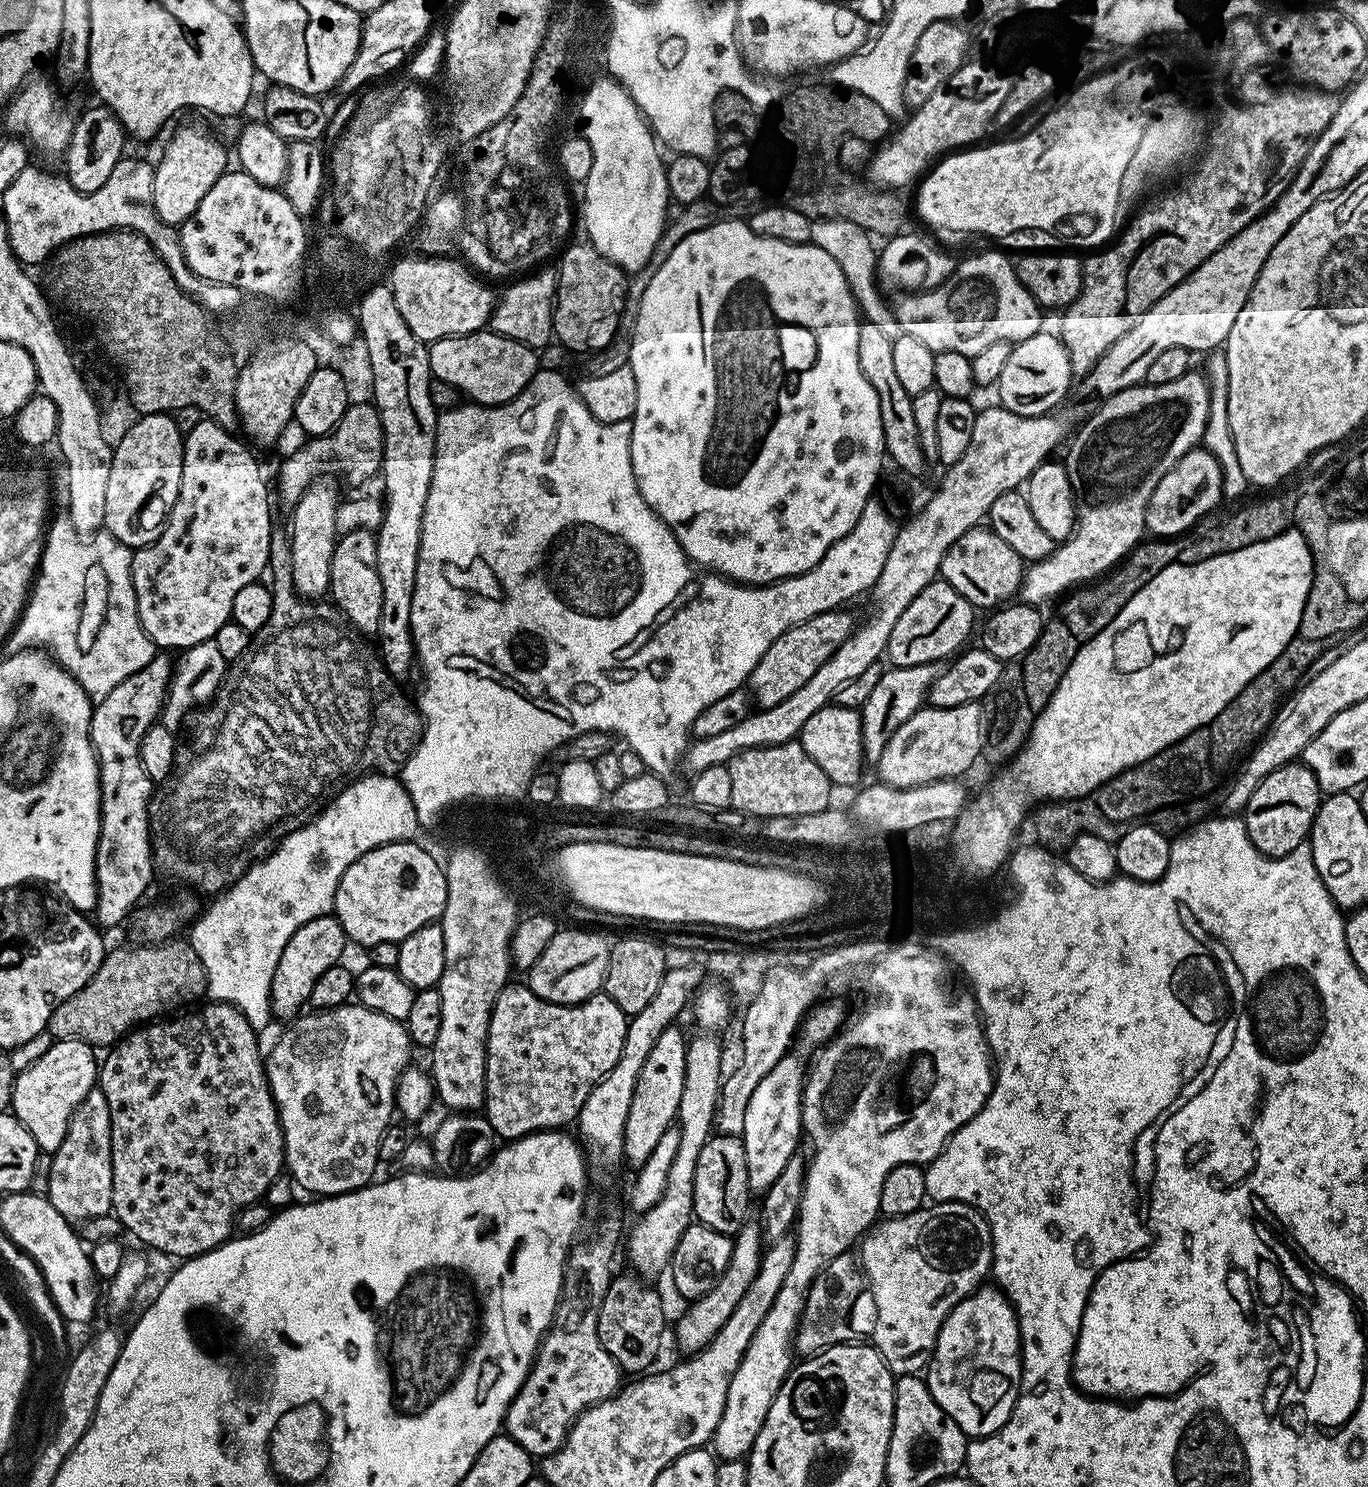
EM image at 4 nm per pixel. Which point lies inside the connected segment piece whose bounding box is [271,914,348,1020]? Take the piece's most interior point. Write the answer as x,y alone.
317,946

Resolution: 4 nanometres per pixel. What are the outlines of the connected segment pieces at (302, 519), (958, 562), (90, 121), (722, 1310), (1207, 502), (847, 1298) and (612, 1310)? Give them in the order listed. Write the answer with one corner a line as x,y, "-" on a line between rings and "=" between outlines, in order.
328,478
317,479
302,494
291,511
292,528
292,586
301,598
324,598
330,592
330,562
334,558
334,546
338,539
336,531
336,488
=
987,526
971,528
942,558
940,576
958,594
962,594
972,603
973,609
992,610
1005,602
1011,601
1017,595
1026,571
1026,562
998,534
994,534
=
99,102
93,103
93,108
88,108
84,113
75,117
68,143
68,151
63,153
63,175
66,182
79,192
93,192
106,186
106,178
118,166
120,160
125,159
124,140
126,133
119,118
=
745,1223
744,1227
736,1233
730,1262
727,1270
724,1271
724,1275
720,1277
720,1281
704,1296
699,1296
698,1299
691,1301
687,1305
688,1309
685,1310
684,1317
677,1322
676,1344
684,1351
684,1354
695,1354
712,1341
718,1334
718,1330
730,1318
734,1306
738,1306
742,1294
746,1294
750,1282
754,1282
754,1278
760,1269
760,1258
765,1251
766,1244
762,1239
761,1225
752,1223
=
1203,446
1185,454
1158,482
1148,507
1147,531
1156,538
1176,538
1187,533
1192,525
1205,519
1208,511
1224,496
1224,469
1219,460
=
851,1251
831,1260
814,1278
812,1289
808,1291
808,1303
804,1306
804,1314
800,1317
800,1327
794,1341
795,1351
807,1358
835,1344
851,1341
852,1328
848,1325
848,1319
852,1316
852,1307
855,1306
860,1291
865,1291
865,1288
866,1277
857,1257
=
613,1275
606,1298
602,1298
602,1310
598,1310
598,1338
621,1373
644,1374
653,1367
651,1364
664,1340
664,1300
648,1285
651,1283
647,1279
627,1275

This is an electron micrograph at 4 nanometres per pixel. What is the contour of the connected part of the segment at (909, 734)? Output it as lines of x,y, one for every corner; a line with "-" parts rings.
979,703
953,708
925,706
914,713
886,742
878,762
879,779
892,788
913,788
935,780
955,780
982,756
982,720

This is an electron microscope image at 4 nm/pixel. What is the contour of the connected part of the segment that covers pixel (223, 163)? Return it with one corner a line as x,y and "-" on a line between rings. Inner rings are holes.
180,128
168,140
168,145
164,148
164,153
160,156
160,161
154,164
154,210
162,222
179,226
185,224
198,210
202,198
206,198
206,193
210,191
210,186
218,182
218,178
223,172
229,171
230,152
223,148
214,137
208,132
203,132
200,128

